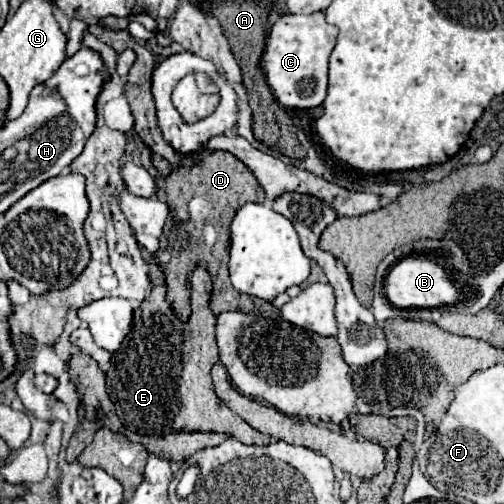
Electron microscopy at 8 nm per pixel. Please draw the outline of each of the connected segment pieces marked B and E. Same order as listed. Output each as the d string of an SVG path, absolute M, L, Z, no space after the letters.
M422 253L400 259L388 271L386 281L384 281L384 293L388 301L400 309L408 309L408 307L432 309L432 307L442 307L442 305L454 305L460 301L460 287L452 281L448 269L440 263L438 257L422 255Z
M142 249L150 265L152 283L148 301L144 301L144 337L136 341L136 333L128 333L122 347L112 357L112 371L106 373L106 389L116 405L116 413L126 429L140 435L166 435L174 431L216 431L228 433L246 445L268 445L270 437L252 429L240 415L232 413L214 393L210 369L218 363L216 345L216 315L210 311L208 301L212 293L212 279L204 267L196 267L190 277L192 313L186 323L180 323L172 305L166 301L164 271Z

